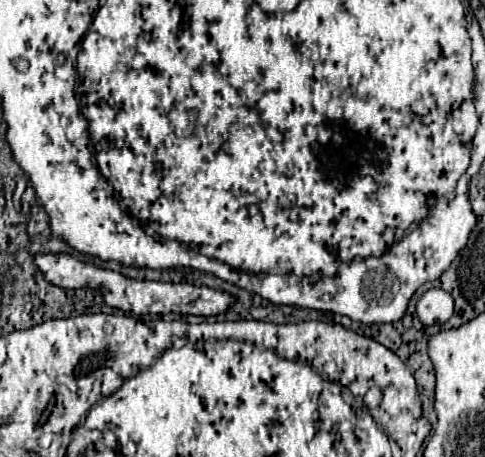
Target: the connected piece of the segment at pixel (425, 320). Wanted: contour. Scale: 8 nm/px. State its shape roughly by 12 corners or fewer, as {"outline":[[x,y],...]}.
{"outline":[[431,288],[417,302],[423,326],[445,324],[453,314],[449,292]]}

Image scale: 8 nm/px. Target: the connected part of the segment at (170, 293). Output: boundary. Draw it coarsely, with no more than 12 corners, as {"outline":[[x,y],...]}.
{"outline":[[69,254],[35,266],[61,288],[95,288],[145,314],[215,316],[233,296],[207,286],[131,280]]}

